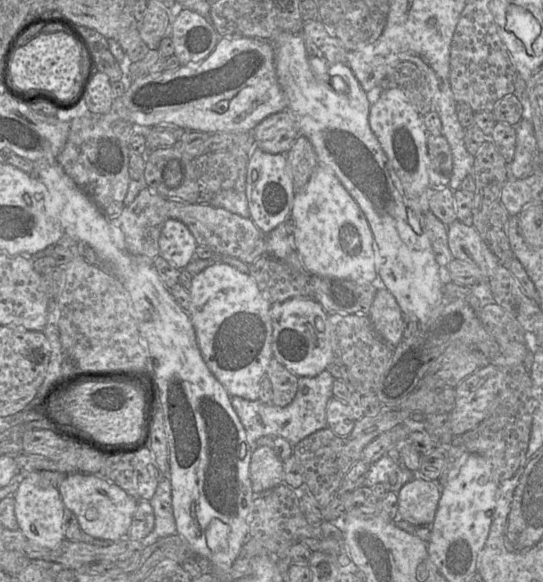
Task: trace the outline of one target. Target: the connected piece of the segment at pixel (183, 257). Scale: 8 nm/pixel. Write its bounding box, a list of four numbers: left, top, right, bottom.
[159,218,198,270]

